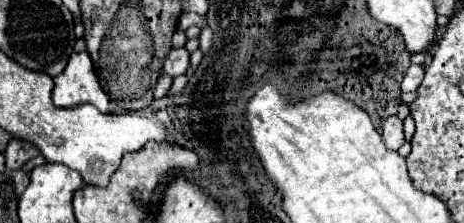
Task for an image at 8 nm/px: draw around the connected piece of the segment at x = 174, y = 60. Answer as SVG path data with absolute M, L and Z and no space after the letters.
M185 47L181 49L171 49L171 53L167 55L165 63L163 63L163 75L169 75L171 79L175 79L177 75L185 75L189 67L189 53Z

